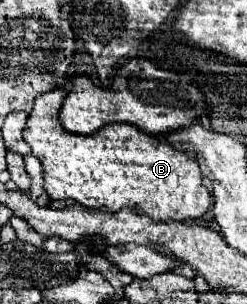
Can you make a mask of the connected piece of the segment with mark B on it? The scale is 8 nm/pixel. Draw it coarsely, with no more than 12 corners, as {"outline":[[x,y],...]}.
{"outline":[[61,87],[23,131],[51,199],[199,219],[193,155],[123,123],[61,127]]}

